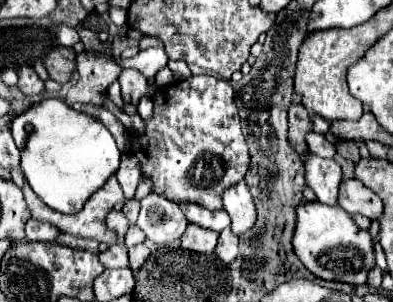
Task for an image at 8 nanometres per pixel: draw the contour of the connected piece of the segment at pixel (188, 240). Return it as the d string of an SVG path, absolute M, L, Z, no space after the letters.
M189 224L183 238L181 238L181 246L189 252L213 254L213 250L217 246L217 238L219 238L219 232L211 232L207 228L199 228L195 224Z

